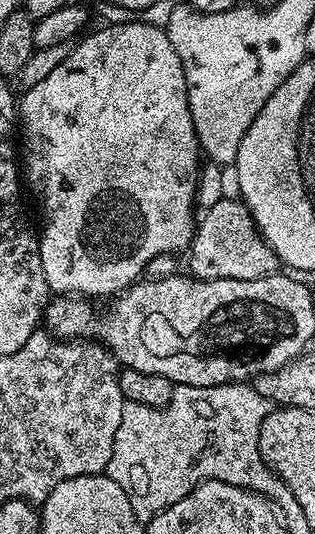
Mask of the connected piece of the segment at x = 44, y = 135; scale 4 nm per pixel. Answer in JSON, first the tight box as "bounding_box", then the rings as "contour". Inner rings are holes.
{"bounding_box":[17,23,201,297],"contour":[[[115,23],[112,27],[93,31],[84,34],[72,46],[65,61],[61,61],[61,65],[57,65],[57,69],[53,69],[53,73],[49,73],[45,81],[40,81],[39,84],[22,92],[23,95],[17,103],[17,115],[21,120],[21,131],[23,127],[21,171],[25,176],[26,186],[28,183],[35,190],[35,195],[39,198],[44,213],[47,214],[43,219],[43,231],[41,230],[39,235],[39,248],[41,269],[45,269],[48,288],[55,293],[70,293],[76,297],[92,297],[91,295],[111,297],[118,292],[126,291],[136,282],[146,272],[153,257],[175,255],[190,248],[197,222],[195,188],[201,170],[201,162],[199,163],[201,148],[189,113],[185,69],[181,65],[181,57],[177,57],[177,49],[173,49],[169,41],[166,30],[162,26],[154,27],[151,23]]]}

